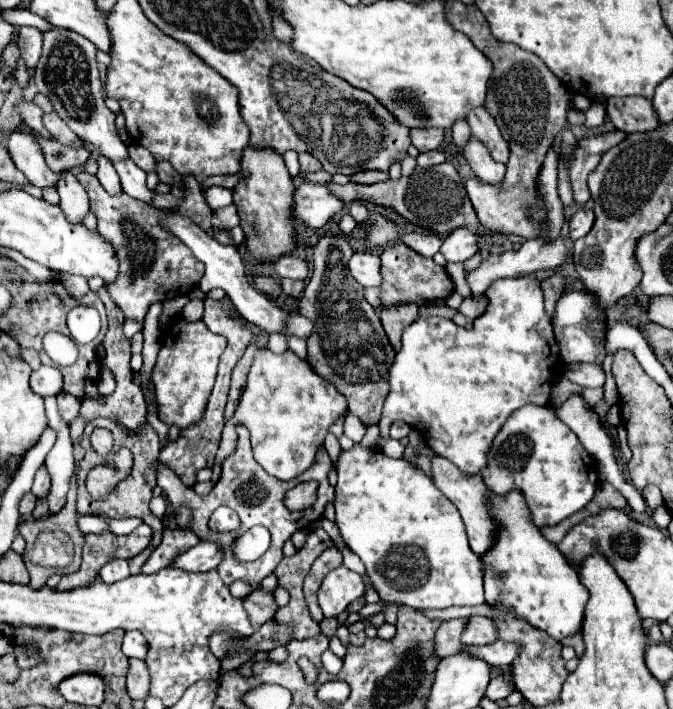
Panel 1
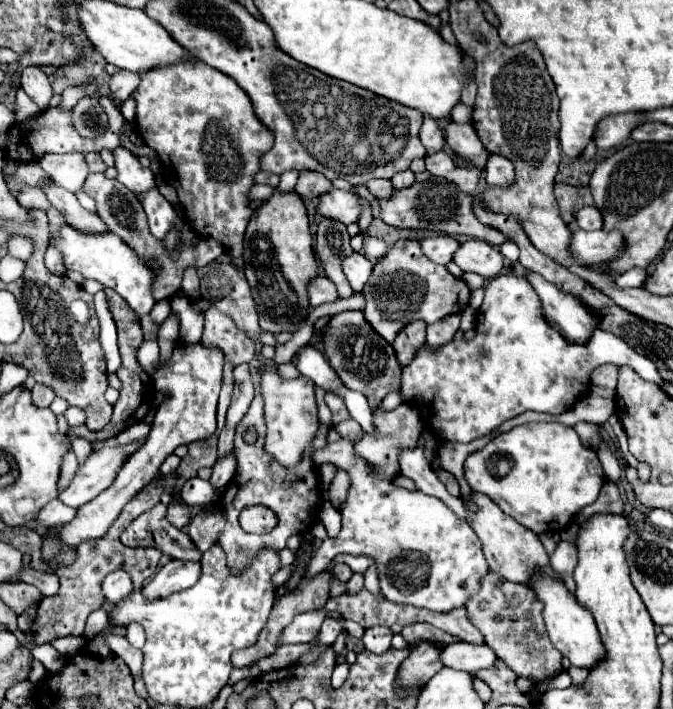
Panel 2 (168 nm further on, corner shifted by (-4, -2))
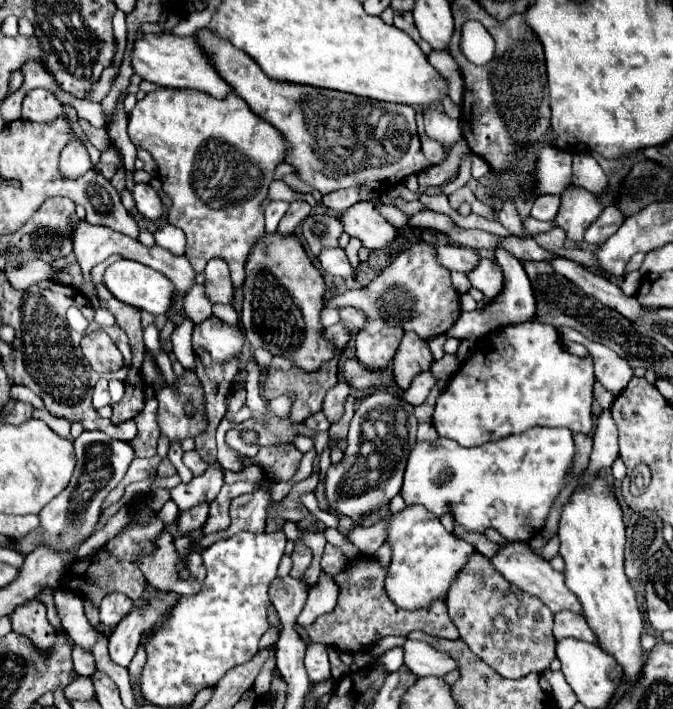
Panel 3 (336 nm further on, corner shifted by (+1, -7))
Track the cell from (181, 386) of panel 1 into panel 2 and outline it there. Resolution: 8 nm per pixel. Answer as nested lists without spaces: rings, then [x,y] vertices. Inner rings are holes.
[[[202,343],[178,345],[172,357],[152,375],[156,389],[164,393],[164,403],[160,403],[160,407],[156,409],[154,429],[150,431],[144,447],[140,447],[140,451],[136,451],[136,455],[128,459],[128,463],[122,467],[120,475],[114,479],[108,491],[102,491],[96,499],[92,499],[92,503],[80,507],[76,519],[72,519],[64,529],[60,531],[48,529],[44,535],[56,535],[62,539],[64,545],[70,547],[78,547],[86,539],[102,537],[104,531],[108,531],[108,527],[120,515],[122,507],[150,483],[150,479],[158,473],[160,465],[164,463],[164,459],[178,445],[188,445],[192,441],[200,441],[214,435],[216,403],[222,385],[222,365],[224,365],[224,353],[216,351],[216,347],[204,347]]]

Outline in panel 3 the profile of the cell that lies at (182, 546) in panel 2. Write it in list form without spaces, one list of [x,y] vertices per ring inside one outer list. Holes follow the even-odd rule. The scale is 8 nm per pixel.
[[[161,532],[155,540],[153,554],[141,556],[141,570],[147,578],[147,582],[161,592],[177,592],[179,596],[195,596],[195,592],[201,590],[205,580],[205,566],[199,552],[191,552],[187,560],[181,560],[175,552],[173,538],[169,532]],[[177,562],[185,562],[191,578],[179,580]]]

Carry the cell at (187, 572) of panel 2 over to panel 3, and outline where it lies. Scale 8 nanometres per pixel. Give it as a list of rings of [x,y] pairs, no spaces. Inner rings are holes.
[[[163,592],[159,598],[153,598],[149,604],[139,606],[135,610],[131,610],[121,624],[113,630],[113,634],[109,636],[109,656],[115,664],[127,668],[129,662],[133,660],[139,640],[141,640],[141,632],[147,628],[153,628],[155,622],[159,618],[163,618],[173,604],[177,602],[177,594],[175,592]]]

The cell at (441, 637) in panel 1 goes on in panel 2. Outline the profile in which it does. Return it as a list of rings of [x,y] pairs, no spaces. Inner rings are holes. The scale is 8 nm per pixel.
[[[420,643],[400,665],[400,683],[402,685],[426,685],[444,665],[440,665],[442,647],[432,647],[432,643]]]

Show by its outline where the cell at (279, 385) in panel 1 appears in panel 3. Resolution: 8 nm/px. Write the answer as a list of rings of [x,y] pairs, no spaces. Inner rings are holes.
[[[213,258],[205,266],[205,292],[209,300],[215,304],[233,304],[233,288],[231,288],[231,278],[229,278],[229,266],[221,258]]]

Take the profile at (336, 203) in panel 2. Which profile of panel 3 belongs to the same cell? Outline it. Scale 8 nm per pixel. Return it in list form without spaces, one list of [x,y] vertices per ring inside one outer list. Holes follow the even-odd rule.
[[[375,202],[353,204],[341,214],[341,222],[345,226],[345,232],[359,238],[369,250],[387,248],[399,236],[399,230],[379,214]]]

